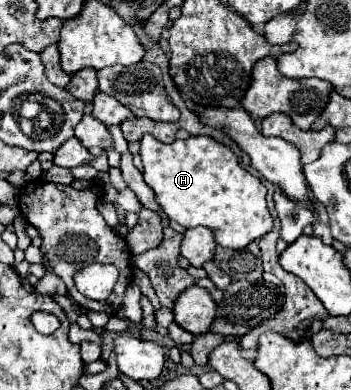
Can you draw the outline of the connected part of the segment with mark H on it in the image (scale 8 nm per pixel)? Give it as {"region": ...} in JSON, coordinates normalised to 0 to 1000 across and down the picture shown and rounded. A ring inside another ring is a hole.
{"region":[[[407,346],[402,408],[413,469],[436,485],[459,541],[487,567],[533,587],[578,577],[607,592],[618,628],[652,638],[692,638],[772,592],[778,562],[755,515],[755,474],[698,438],[670,392],[624,362],[538,351],[464,372],[436,346]]]}

